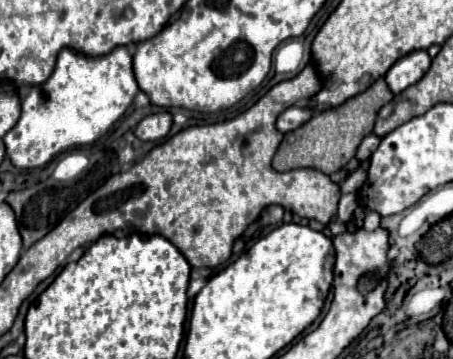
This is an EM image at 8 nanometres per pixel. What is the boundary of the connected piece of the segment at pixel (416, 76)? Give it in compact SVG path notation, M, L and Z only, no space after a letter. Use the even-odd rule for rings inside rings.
M412 51L406 57L398 59L386 73L386 83L392 93L402 93L406 87L418 83L424 73L430 69L430 55L426 51Z

